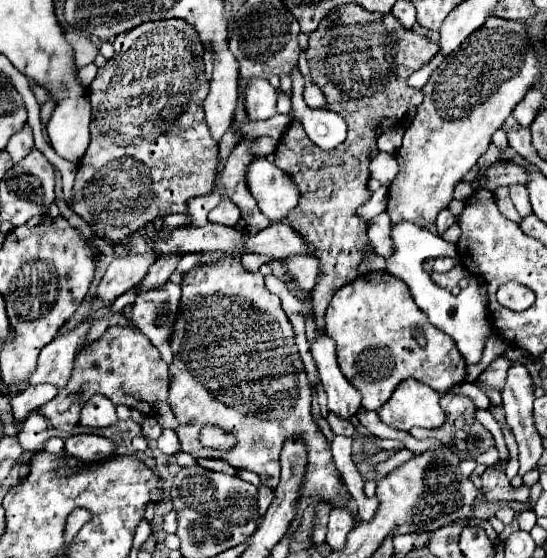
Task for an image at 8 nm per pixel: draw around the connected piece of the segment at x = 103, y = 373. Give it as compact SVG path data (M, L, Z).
M107 328L105 338L87 344L77 356L73 376L69 384L59 390L59 394L37 412L41 412L55 428L71 432L79 422L79 412L83 404L93 394L103 394L115 404L135 408L145 416L155 414L159 402L167 402L167 364L161 360L159 350L141 334L137 328Z

